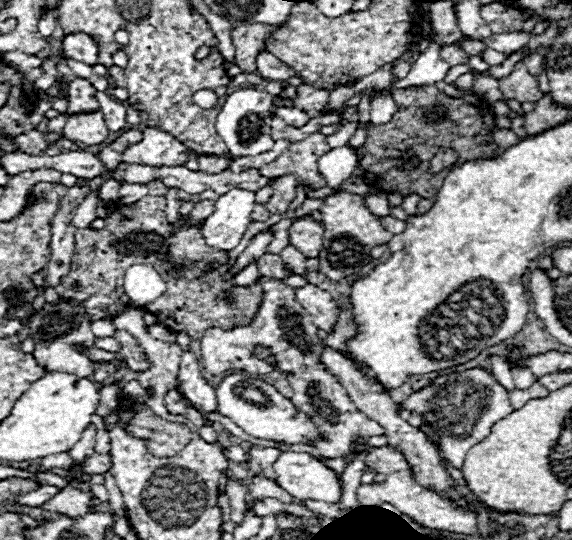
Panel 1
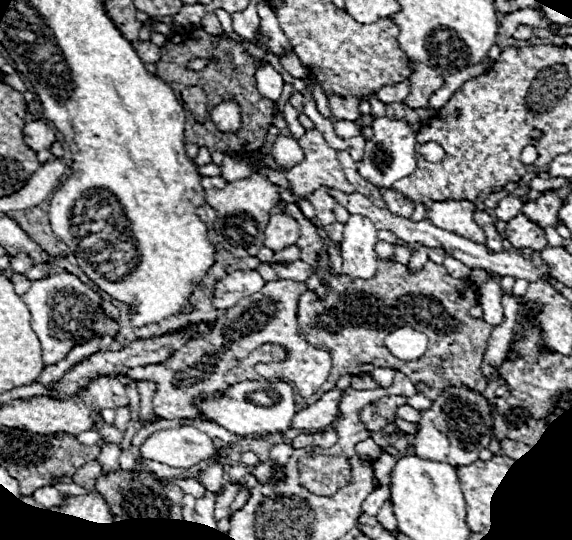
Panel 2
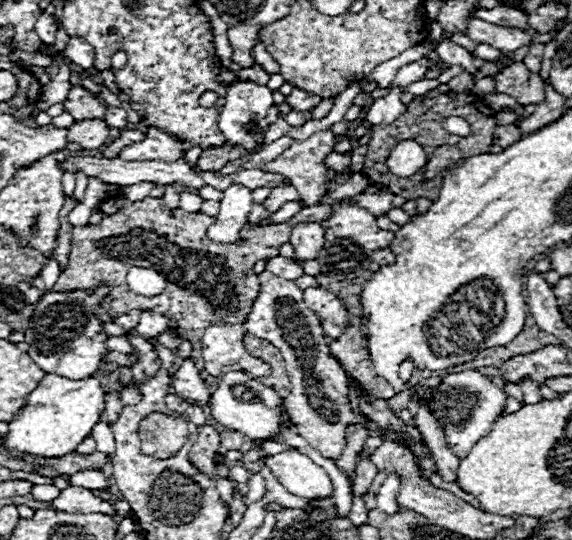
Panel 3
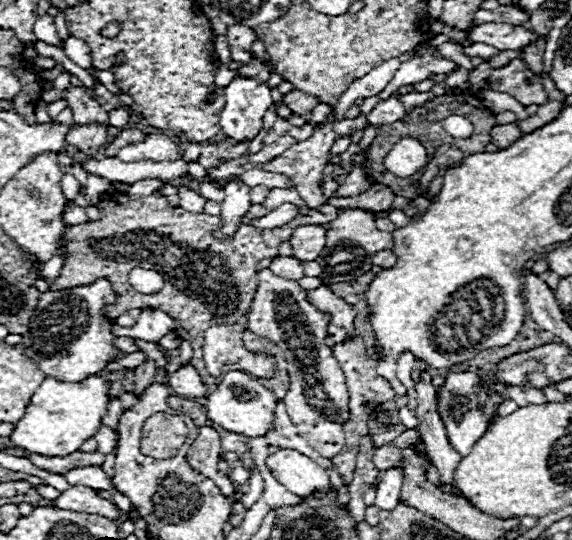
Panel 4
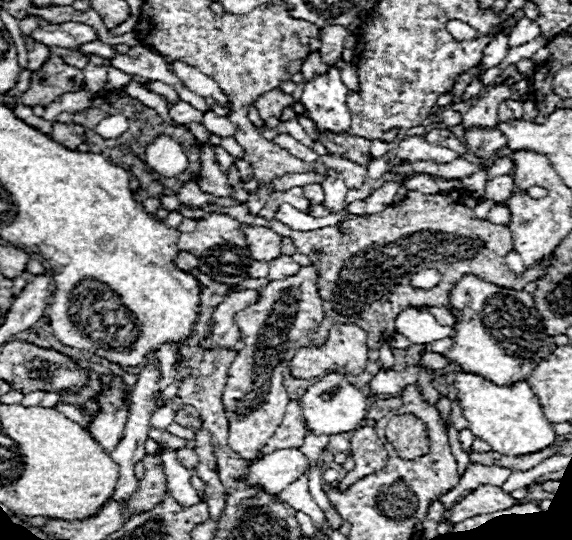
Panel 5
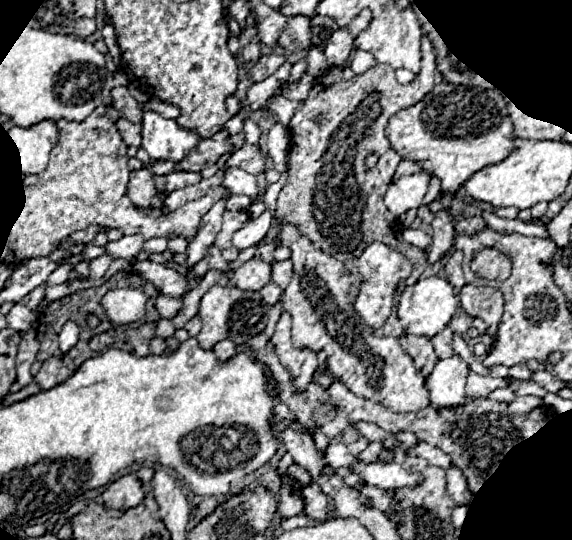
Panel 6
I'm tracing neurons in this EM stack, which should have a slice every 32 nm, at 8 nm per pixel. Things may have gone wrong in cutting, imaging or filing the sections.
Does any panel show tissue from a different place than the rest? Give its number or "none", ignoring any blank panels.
none

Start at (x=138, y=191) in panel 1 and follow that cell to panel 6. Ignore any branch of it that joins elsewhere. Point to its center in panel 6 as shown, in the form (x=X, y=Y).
(x=284, y=109)

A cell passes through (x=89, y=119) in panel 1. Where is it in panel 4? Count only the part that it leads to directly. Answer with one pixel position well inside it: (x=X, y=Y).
(x=89, y=139)

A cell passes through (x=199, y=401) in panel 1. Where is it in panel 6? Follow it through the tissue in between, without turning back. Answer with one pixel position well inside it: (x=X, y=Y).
(x=444, y=231)

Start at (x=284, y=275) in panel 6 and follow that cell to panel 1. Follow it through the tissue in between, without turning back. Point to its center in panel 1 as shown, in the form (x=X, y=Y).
(x=270, y=266)

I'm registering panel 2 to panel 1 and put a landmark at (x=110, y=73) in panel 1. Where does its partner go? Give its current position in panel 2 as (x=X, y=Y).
(x=531, y=172)

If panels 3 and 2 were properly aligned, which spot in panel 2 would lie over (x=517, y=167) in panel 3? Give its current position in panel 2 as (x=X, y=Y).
(x=124, y=74)

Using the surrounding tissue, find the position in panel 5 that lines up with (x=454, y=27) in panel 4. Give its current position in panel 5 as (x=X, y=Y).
(x=117, y=27)

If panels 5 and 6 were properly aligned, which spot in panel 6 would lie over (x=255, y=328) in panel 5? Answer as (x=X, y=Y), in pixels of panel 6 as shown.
(x=317, y=328)

